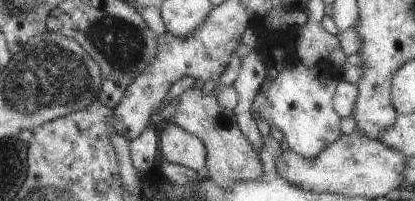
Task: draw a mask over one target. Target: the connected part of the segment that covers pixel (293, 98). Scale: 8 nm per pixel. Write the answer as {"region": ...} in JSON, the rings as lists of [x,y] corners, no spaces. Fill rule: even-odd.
{"region":[[[299,61],[290,67],[285,63],[269,85],[267,93],[257,91],[250,103],[251,115],[255,114],[258,118],[264,119],[270,127],[279,129],[288,147],[307,159],[315,159],[317,153],[341,134],[339,131],[340,117],[331,107],[331,95],[333,95],[337,81],[321,79],[323,77],[321,71],[325,75],[327,69],[317,69],[316,66],[305,67]]]}

